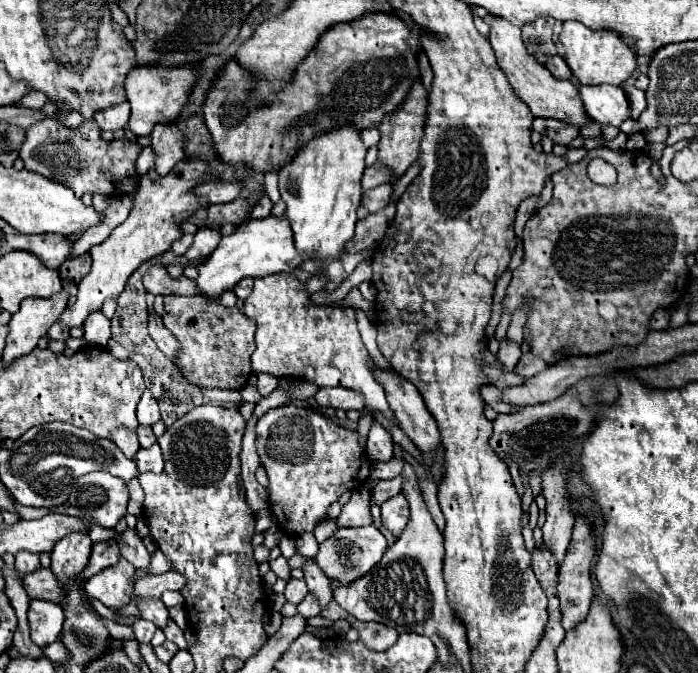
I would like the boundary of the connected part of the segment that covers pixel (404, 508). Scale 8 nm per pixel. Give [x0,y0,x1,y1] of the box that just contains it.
[382,493,410,537]

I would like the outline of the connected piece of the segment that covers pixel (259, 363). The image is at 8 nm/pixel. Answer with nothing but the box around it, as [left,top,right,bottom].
[244,273,392,417]

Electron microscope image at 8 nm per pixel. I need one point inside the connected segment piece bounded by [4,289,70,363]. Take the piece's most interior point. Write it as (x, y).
(33, 320)

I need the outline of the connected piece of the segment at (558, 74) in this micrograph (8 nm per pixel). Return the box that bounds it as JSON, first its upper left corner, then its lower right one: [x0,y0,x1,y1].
[548,57,572,79]

